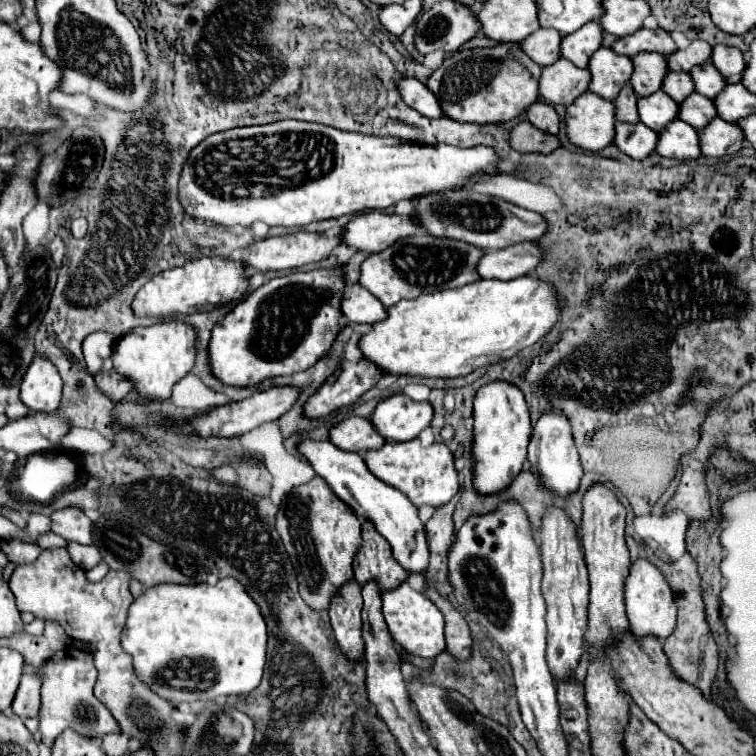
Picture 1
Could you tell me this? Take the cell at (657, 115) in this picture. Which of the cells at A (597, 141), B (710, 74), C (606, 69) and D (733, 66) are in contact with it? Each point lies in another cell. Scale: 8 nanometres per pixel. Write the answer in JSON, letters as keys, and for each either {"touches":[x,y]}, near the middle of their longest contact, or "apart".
{"A":"apart","B":"apart","C":"apart","D":"apart"}

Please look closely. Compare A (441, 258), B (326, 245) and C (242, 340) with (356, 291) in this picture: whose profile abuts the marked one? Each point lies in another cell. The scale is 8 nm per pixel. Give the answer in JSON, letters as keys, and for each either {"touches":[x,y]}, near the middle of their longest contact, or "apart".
{"A":{"touches":[372,294]},"B":"apart","C":{"touches":[341,299]}}

